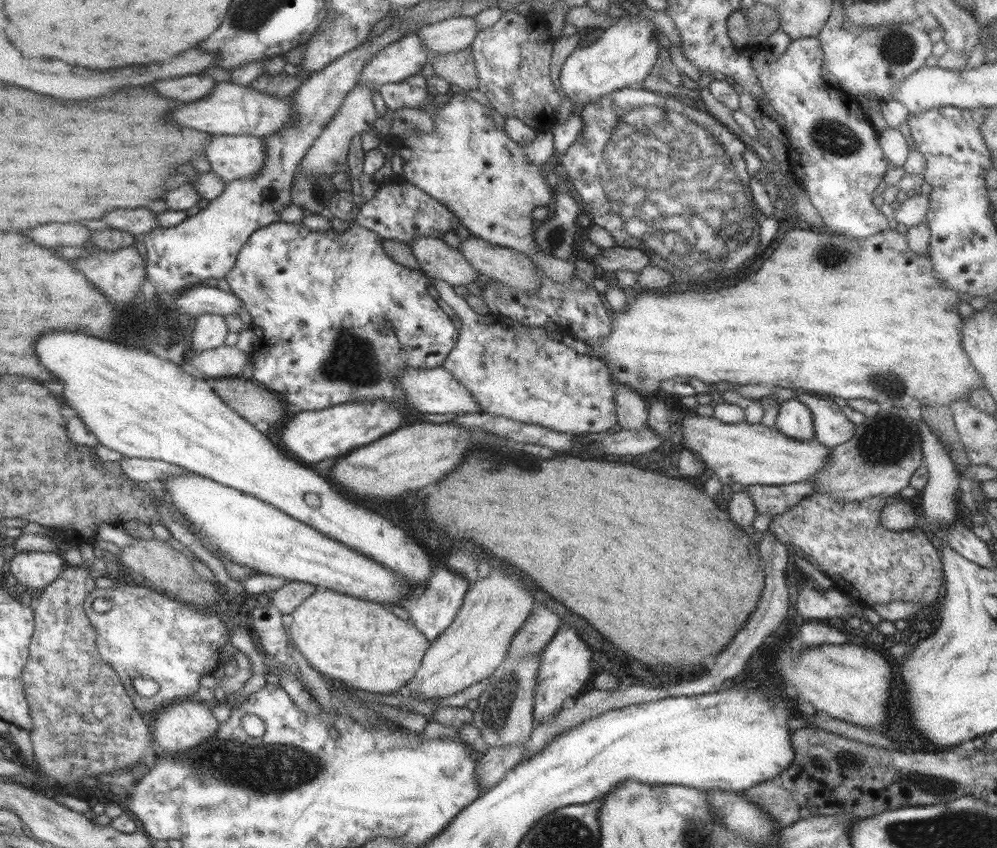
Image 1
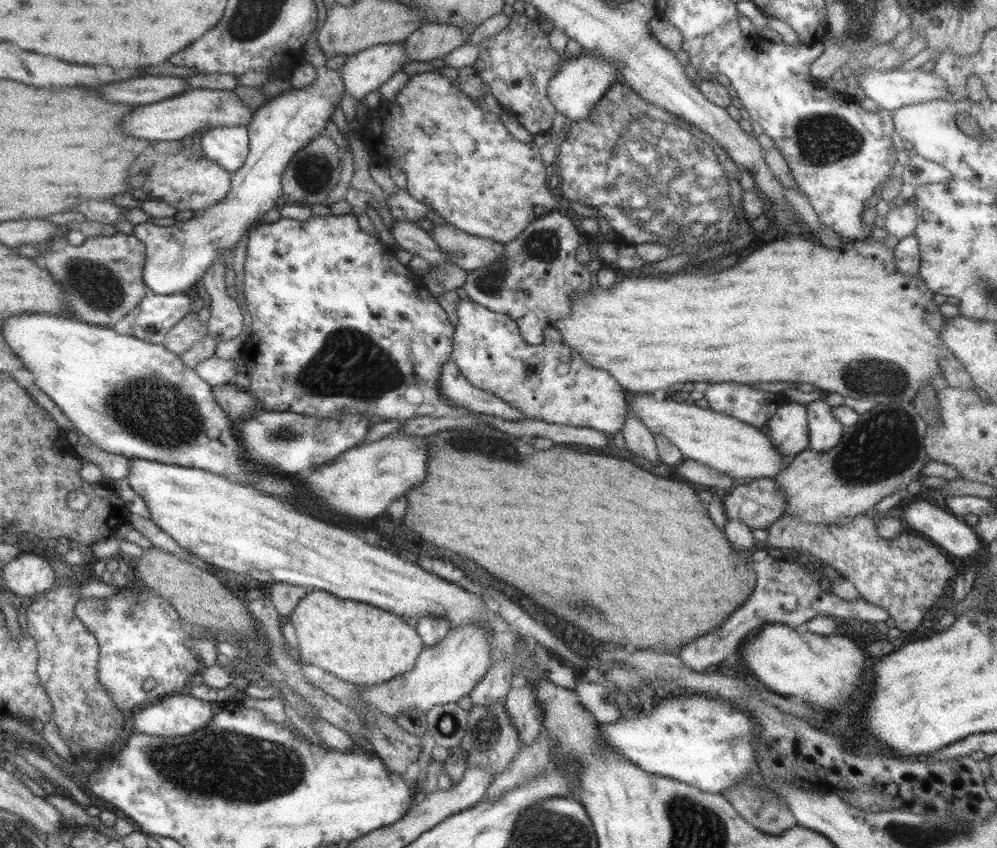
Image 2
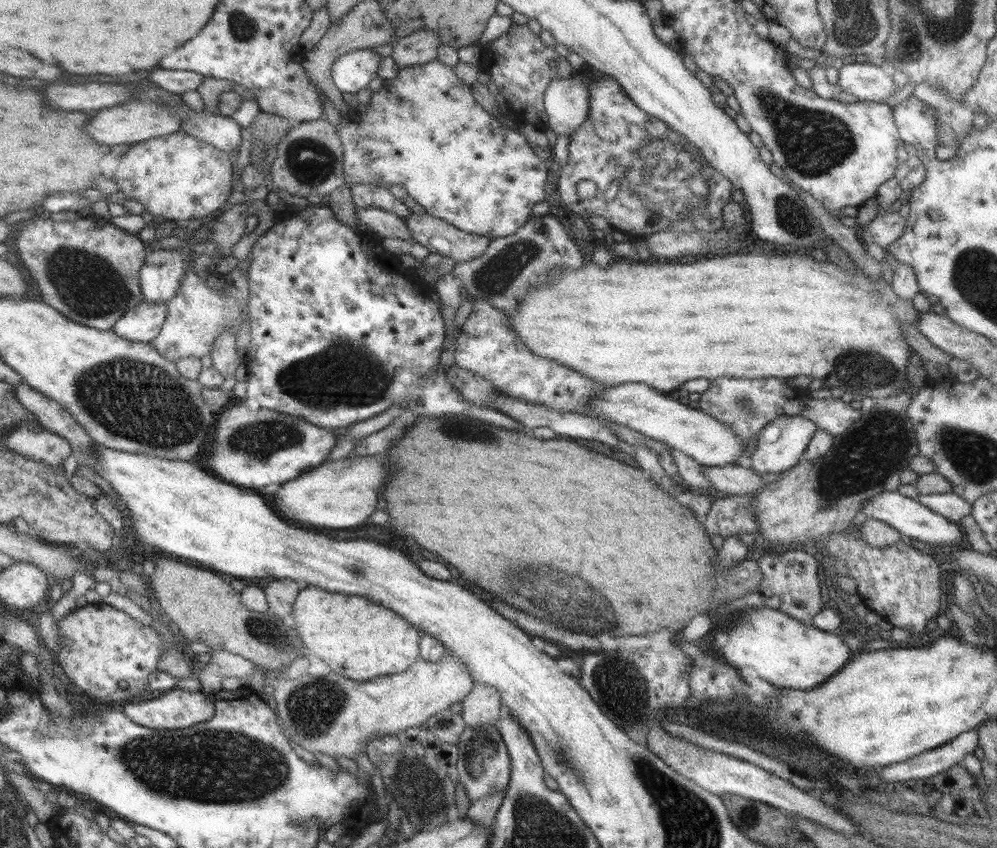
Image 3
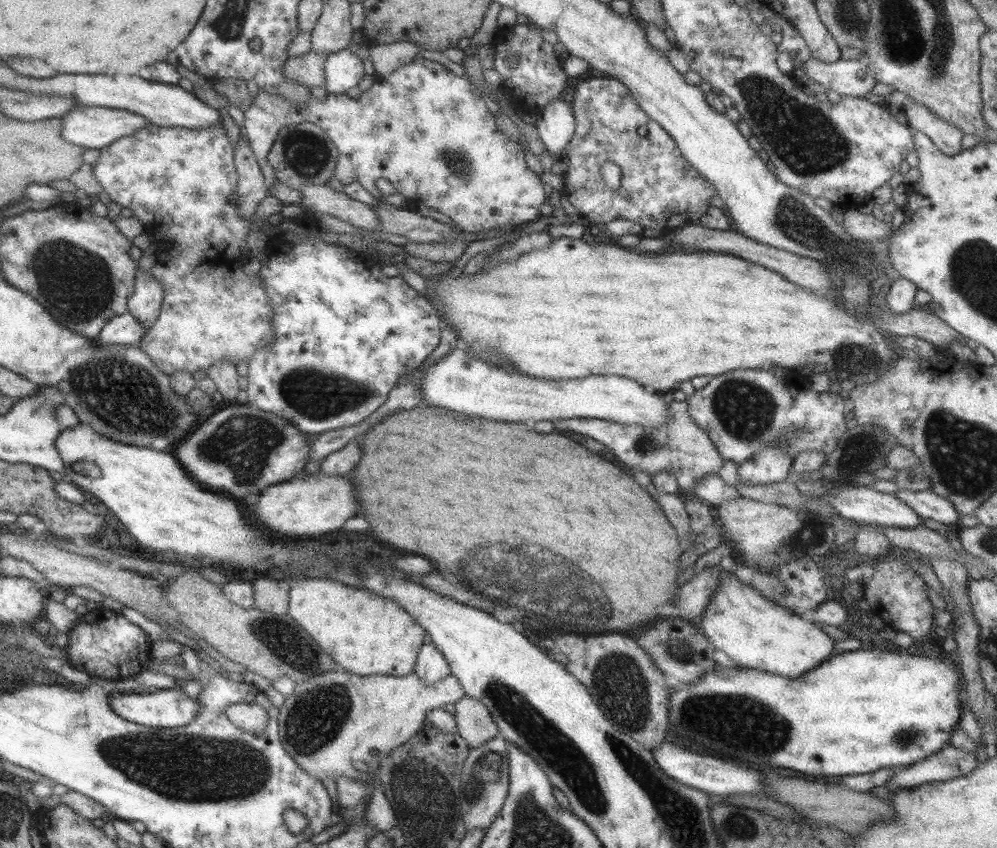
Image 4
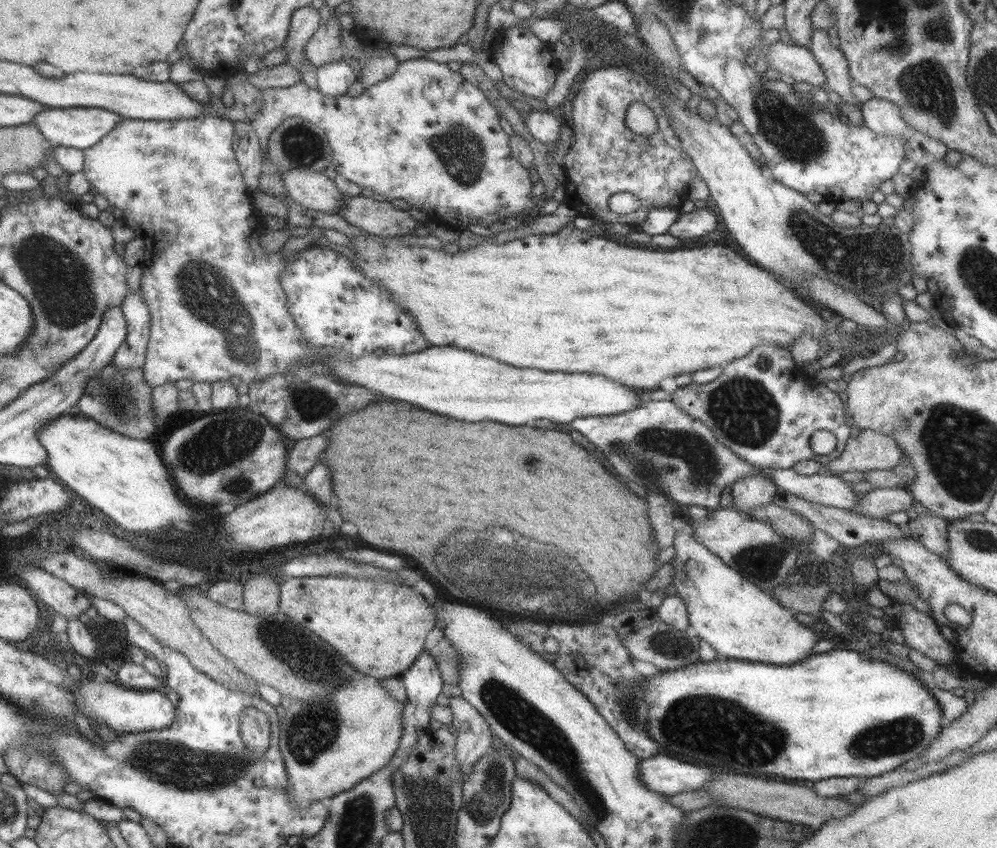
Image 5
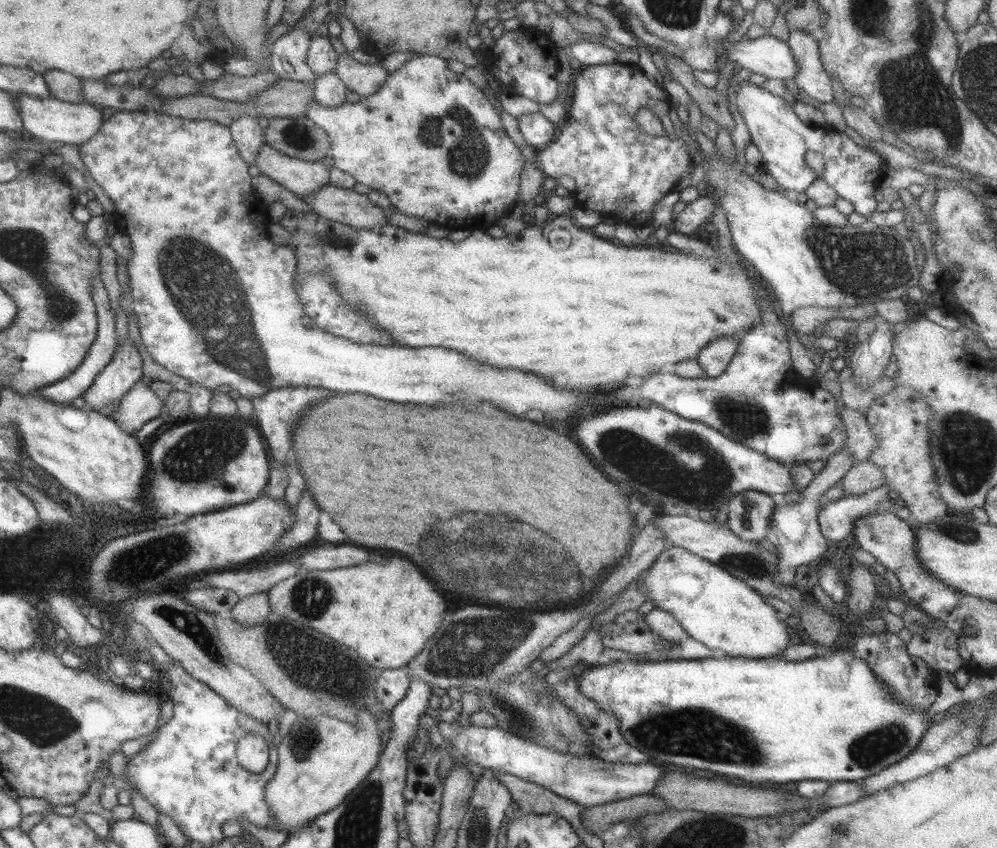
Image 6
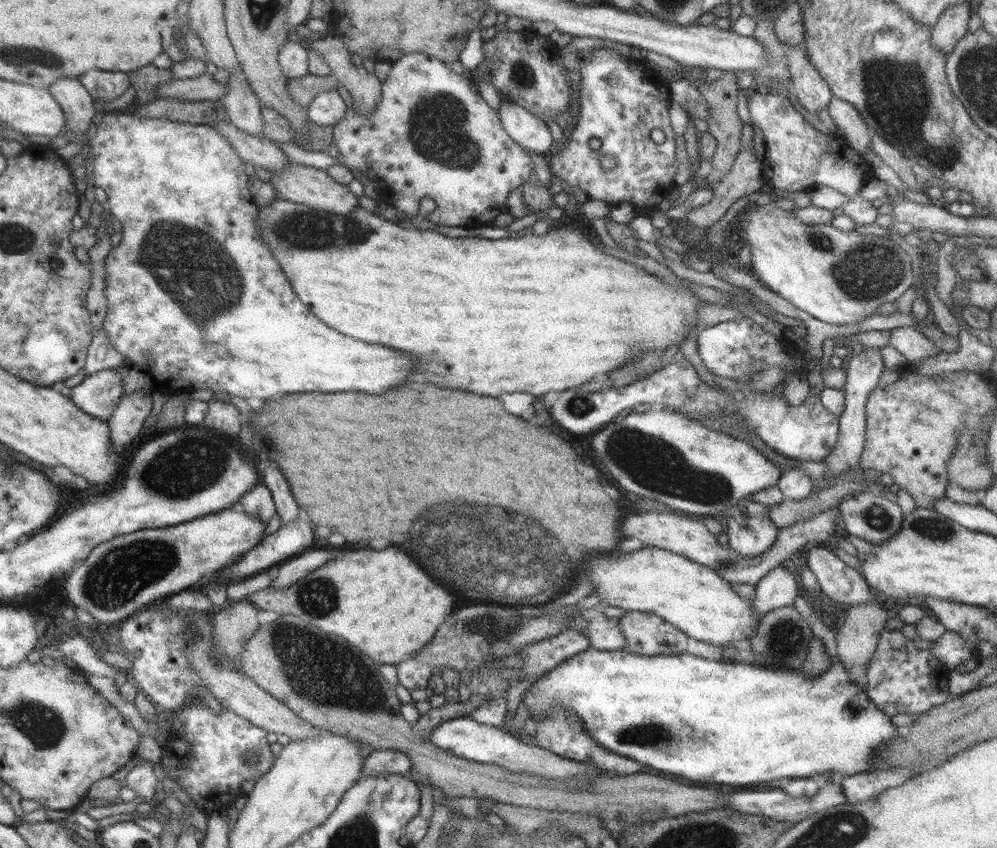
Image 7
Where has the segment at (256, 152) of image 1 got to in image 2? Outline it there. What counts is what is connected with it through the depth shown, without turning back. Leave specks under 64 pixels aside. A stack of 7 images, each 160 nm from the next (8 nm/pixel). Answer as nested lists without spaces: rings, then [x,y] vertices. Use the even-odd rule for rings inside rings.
[[[245,126],[210,128],[196,139],[199,151],[209,160],[222,166],[229,174],[237,170],[249,154]]]

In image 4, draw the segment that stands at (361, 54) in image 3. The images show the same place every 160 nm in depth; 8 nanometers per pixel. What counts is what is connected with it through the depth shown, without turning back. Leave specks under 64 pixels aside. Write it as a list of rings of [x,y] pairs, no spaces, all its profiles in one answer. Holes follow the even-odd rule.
[[[348,47],[326,56],[324,89],[328,94],[346,93],[363,75],[361,58],[353,55]]]

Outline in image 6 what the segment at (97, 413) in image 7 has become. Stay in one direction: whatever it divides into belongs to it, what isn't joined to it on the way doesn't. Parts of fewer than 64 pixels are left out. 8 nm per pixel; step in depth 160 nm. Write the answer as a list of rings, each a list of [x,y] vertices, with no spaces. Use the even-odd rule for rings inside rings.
[[[127,337],[82,398],[88,408],[97,411],[123,397],[139,378],[143,378],[142,359]]]

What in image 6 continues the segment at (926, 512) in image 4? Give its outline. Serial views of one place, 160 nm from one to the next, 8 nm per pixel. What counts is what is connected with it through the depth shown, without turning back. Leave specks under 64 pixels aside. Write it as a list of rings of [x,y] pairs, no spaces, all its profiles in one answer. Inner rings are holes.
[[[883,484],[859,496],[842,495],[818,510],[817,522],[825,540],[839,542],[851,533],[854,520],[875,511],[893,511],[896,507],[888,497],[888,486]]]

